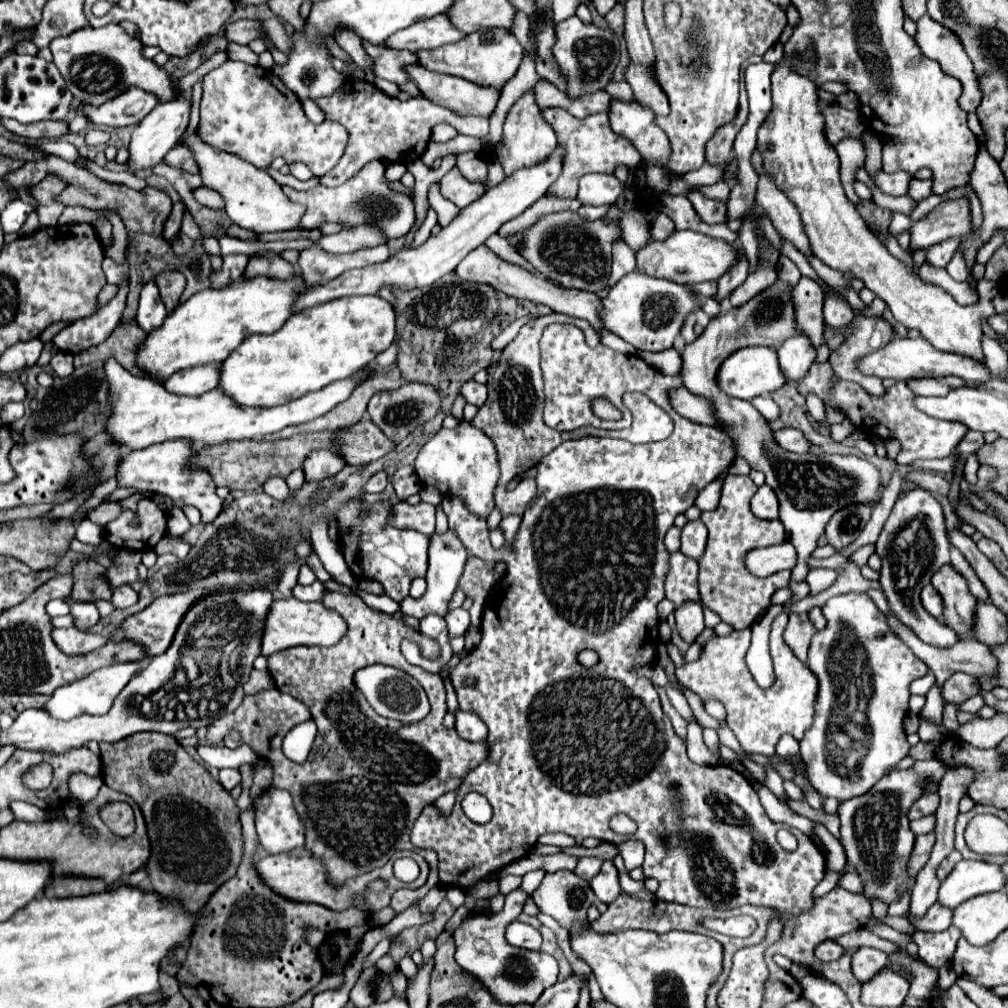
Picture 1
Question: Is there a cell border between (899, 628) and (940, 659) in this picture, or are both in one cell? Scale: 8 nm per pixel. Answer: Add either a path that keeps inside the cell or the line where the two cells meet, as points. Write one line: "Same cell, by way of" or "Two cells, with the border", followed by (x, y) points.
Same cell, by way of (930, 652)

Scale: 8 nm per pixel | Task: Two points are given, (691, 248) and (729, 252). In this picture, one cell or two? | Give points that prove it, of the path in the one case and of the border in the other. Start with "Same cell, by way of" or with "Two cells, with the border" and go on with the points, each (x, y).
Same cell, by way of (710, 252)

